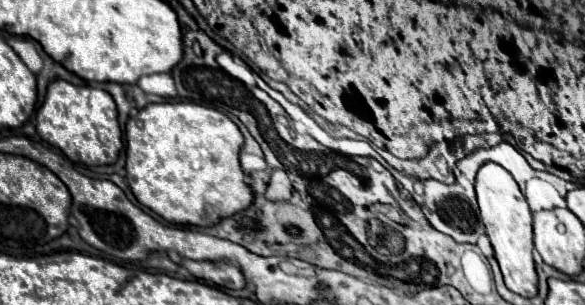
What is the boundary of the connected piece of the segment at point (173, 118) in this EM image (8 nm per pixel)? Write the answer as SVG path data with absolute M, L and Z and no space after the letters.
M150 103L136 119L126 123L126 179L134 197L156 215L180 227L210 227L254 203L254 191L246 183L238 153L244 137L224 113L198 103Z

